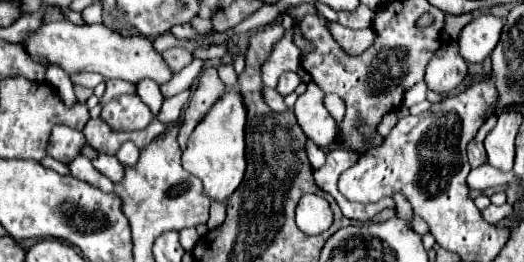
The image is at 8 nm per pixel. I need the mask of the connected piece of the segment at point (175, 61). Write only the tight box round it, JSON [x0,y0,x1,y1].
[161,49,191,73]

